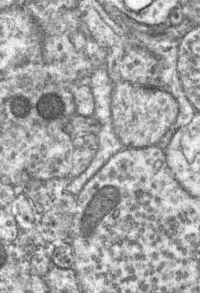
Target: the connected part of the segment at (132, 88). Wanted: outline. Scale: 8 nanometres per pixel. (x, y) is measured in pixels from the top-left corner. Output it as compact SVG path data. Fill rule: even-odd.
M142 81L115 82L115 134L125 148L144 148L156 145L173 128L180 115L177 97L163 87Z

